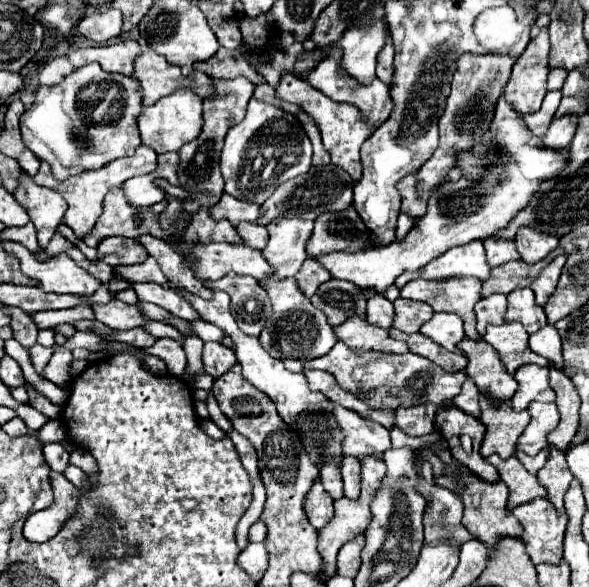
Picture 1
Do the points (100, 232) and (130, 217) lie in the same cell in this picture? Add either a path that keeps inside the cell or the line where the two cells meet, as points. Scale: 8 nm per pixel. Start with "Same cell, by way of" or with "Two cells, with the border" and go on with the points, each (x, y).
Same cell, by way of (130, 222)

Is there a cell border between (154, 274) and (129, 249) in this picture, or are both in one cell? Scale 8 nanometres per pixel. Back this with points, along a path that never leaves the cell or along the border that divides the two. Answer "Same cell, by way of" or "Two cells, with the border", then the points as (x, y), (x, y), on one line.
Two cells, with the border (113, 267), (121, 265), (141, 264), (142, 262), (144, 262), (144, 260), (146, 260), (146, 258), (148, 258), (149, 255)

